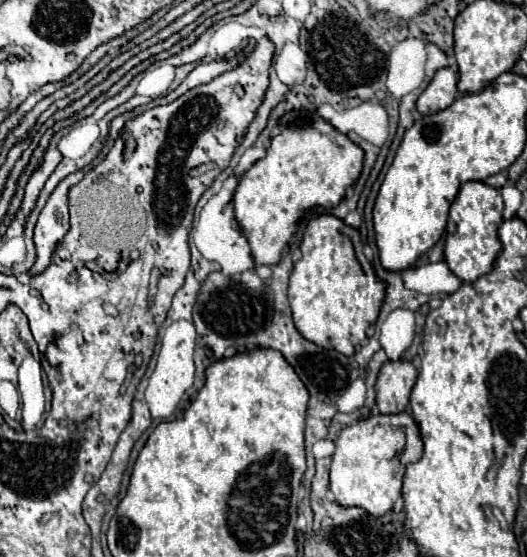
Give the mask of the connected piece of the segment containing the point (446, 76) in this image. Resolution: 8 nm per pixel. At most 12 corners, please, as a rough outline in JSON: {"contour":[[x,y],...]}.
{"contour":[[436,71],[416,107],[428,115],[458,97],[458,71]]}

